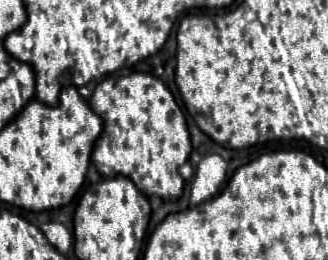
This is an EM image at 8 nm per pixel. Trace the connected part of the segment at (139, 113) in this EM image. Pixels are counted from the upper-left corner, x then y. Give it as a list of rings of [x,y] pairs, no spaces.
[[[116,73],[98,81],[88,103],[104,123],[104,129],[92,149],[92,163],[96,165],[98,173],[104,177],[132,177],[138,191],[142,191],[146,197],[180,197],[184,179],[180,177],[178,169],[186,163],[192,145],[184,113],[176,105],[168,87],[150,73]]]

